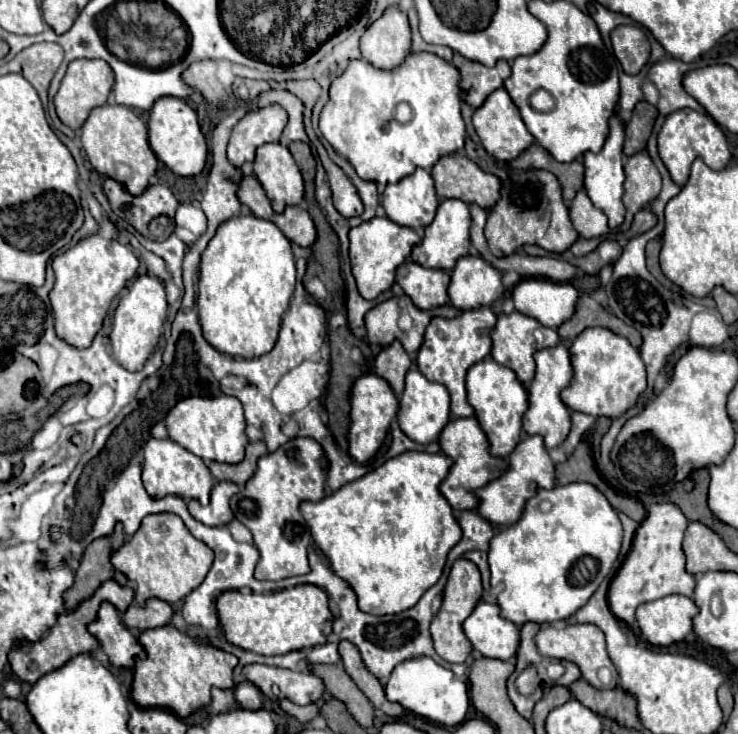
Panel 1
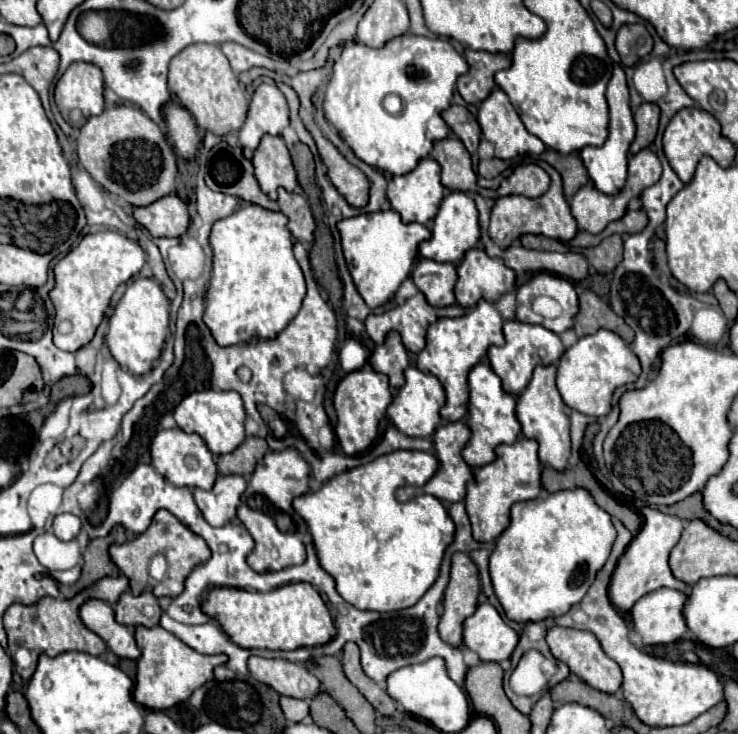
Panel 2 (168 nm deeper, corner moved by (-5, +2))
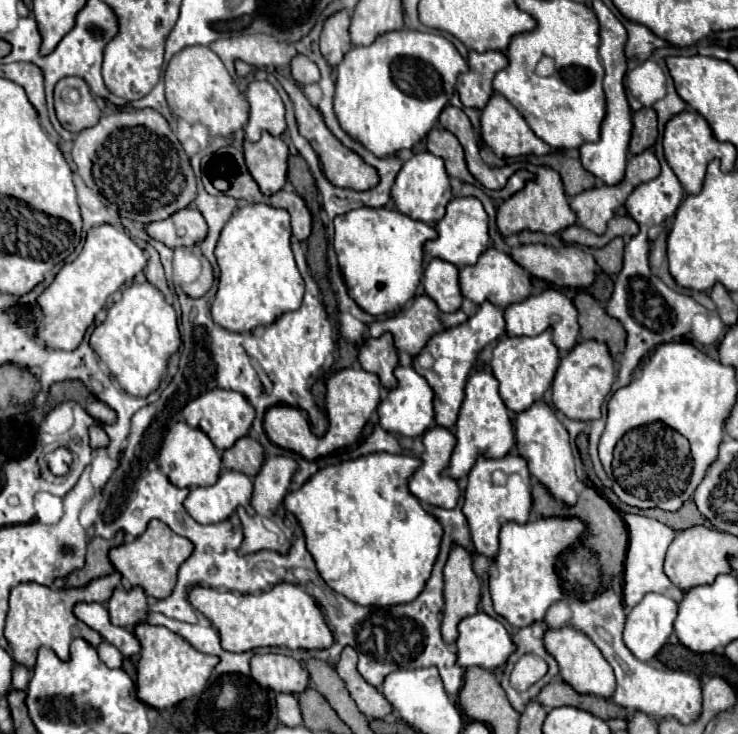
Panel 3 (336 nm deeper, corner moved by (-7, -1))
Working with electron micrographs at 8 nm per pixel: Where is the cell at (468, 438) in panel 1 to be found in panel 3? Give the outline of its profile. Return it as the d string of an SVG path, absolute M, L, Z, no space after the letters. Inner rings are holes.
M433 426L429 428L423 436L421 436L421 442L423 442L423 454L419 456L421 458L421 466L413 472L413 476L409 478L409 492L425 502L425 504L431 504L431 506L439 506L439 508L455 508L457 500L459 500L459 488L457 488L457 482L443 474L445 468L449 466L449 458L451 458L451 452L455 448L455 436L451 430L447 428L439 428L439 426Z

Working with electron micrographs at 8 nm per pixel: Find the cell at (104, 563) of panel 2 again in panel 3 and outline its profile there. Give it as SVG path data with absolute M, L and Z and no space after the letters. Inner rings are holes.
M91 538L87 542L87 560L85 566L71 572L67 578L57 578L55 580L55 588L79 588L89 584L91 580L111 574L115 568L109 562L109 550L111 550L111 542L105 538Z

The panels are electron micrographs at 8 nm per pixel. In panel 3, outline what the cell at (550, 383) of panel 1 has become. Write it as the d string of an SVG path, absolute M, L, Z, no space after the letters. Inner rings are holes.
M543 400L535 402L529 410L523 410L515 418L515 448L521 458L527 460L529 474L535 476L547 492L563 502L565 506L573 506L577 502L577 490L575 490L575 464L573 464L573 454L569 446L569 434L563 428L563 424L555 418L555 412L551 406L547 406Z

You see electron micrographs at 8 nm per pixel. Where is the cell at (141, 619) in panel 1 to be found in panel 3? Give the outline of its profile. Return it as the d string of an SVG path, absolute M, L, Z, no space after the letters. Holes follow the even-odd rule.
M117 586L113 590L113 596L107 602L107 610L115 626L145 622L147 620L147 596L143 588L125 590Z

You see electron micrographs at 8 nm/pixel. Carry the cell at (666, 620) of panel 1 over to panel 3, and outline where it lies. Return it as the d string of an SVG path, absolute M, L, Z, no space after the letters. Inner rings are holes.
M647 594L627 612L623 642L641 662L651 660L673 632L677 602L663 594Z

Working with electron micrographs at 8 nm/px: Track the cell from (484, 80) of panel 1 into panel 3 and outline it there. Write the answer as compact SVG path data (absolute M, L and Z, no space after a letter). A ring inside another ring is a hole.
M469 52L469 70L459 76L459 98L463 106L481 110L493 94L491 80L493 76L507 66L507 58L503 52Z

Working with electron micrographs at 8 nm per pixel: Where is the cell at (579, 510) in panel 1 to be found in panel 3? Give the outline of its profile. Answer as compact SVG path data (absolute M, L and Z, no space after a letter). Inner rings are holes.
M535 518L527 524L507 522L499 534L499 554L495 556L497 574L489 578L493 608L511 626L523 628L545 618L551 604L563 598L557 574L559 554L577 544L585 534L585 524L577 518Z

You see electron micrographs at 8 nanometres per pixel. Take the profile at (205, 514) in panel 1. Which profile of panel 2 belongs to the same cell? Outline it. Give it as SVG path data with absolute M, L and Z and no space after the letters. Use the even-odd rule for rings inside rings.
M229 475L229 477L217 477L215 487L211 491L195 489L193 497L203 513L205 521L213 527L223 527L235 519L235 509L239 505L241 493L245 491L245 477Z

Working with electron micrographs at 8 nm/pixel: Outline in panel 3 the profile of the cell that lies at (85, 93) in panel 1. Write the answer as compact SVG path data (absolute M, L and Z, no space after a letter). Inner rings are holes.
M63 78L55 86L55 112L61 126L73 134L95 126L101 118L87 84L79 78Z

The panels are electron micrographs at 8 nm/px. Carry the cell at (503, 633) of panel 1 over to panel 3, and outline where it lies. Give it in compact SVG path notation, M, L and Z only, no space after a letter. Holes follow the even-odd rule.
M477 612L459 622L459 638L455 644L457 666L461 668L479 666L495 670L497 666L503 666L515 650L515 644L503 624L485 612Z

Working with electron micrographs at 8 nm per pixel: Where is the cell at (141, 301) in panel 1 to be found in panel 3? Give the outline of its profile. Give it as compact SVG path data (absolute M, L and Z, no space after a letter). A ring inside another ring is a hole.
M131 284L123 290L123 296L119 302L115 302L109 310L107 310L107 318L93 330L91 334L91 348L95 350L95 354L105 362L105 366L109 368L111 376L117 378L119 386L131 394L131 396L149 396L151 392L155 392L161 384L161 378L167 370L167 362L169 358L177 352L181 344L179 338L179 328L177 328L177 314L173 310L173 306L169 306L163 298L163 294L153 286L153 284Z

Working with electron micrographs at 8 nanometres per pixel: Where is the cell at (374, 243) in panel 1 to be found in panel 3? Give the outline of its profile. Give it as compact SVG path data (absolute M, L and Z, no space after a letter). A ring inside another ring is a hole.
M359 208L337 216L333 246L347 294L371 316L401 310L415 296L421 282L423 244L435 236L433 226L413 220L399 210Z

